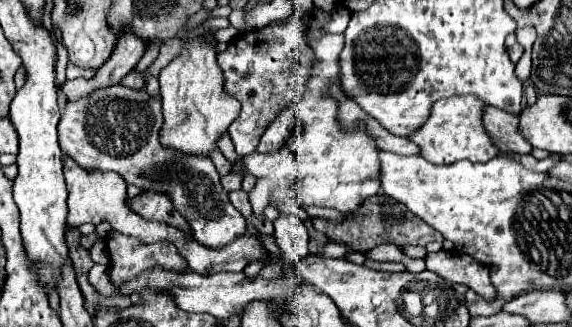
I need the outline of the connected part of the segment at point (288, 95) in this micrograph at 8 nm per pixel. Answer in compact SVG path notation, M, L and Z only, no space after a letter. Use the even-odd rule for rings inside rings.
M292 18L272 22L264 28L238 34L224 52L218 54L218 66L224 74L224 92L242 104L240 116L228 128L238 156L252 154L258 148L262 130L274 122L286 106L298 104L308 92L306 82L314 66L314 52L304 42L304 24Z

